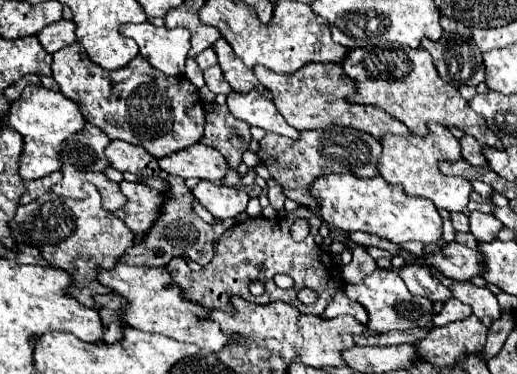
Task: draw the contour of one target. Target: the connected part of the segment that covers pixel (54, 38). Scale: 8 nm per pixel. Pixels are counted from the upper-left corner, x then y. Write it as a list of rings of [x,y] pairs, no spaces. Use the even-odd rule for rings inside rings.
[[[58,21],[48,27],[44,27],[38,35],[38,43],[44,47],[48,53],[56,53],[62,47],[70,45],[74,41],[74,23],[72,21]]]

